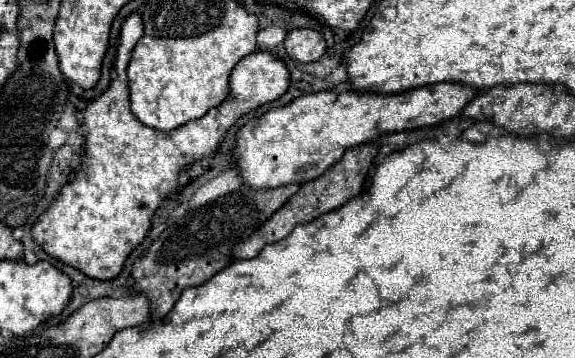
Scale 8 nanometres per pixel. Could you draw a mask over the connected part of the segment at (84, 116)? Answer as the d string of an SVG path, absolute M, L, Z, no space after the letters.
M258 50L258 52L252 52L252 54L244 56L242 60L250 60L250 62L238 62L236 68L232 70L232 74L230 74L230 94L226 96L226 100L224 100L222 104L214 106L206 116L202 116L202 118L198 118L198 120L190 120L190 122L186 122L184 126L180 126L180 128L176 128L176 130L172 130L172 132L160 132L160 130L148 128L148 126L144 126L142 122L138 122L138 120L132 116L132 112L130 112L126 80L116 78L116 83L112 82L112 84L108 86L106 92L102 92L98 98L94 98L94 100L80 112L80 124L82 124L82 128L84 128L84 132L86 132L86 134L84 134L84 160L82 160L82 166L80 166L80 170L74 174L74 180L70 180L70 182L60 190L60 194L50 202L50 206L46 208L46 212L36 220L36 224L32 226L32 240L34 240L44 252L48 252L50 256L54 256L54 258L58 258L60 262L64 262L64 264L68 264L68 266L72 266L72 268L84 272L84 274L90 276L90 278L96 278L96 280L110 280L110 278L116 278L116 276L120 274L120 270L122 270L124 260L128 258L128 254L130 254L130 252L144 240L144 236L148 234L148 230L150 230L150 220L152 220L154 212L158 210L162 198L164 198L170 190L174 190L174 188L178 186L178 172L180 172L186 164L192 164L194 160L198 160L198 158L202 158L202 156L210 156L210 154L216 150L216 146L220 144L220 140L224 138L226 130L228 130L242 114L254 110L254 108L258 108L258 106L262 106L262 104L266 104L266 102L276 100L276 98L280 98L280 96L286 92L288 82L290 82L290 74L288 74L288 68L284 66L284 62L282 62L278 56L274 56L274 54L270 54L270 52Z

